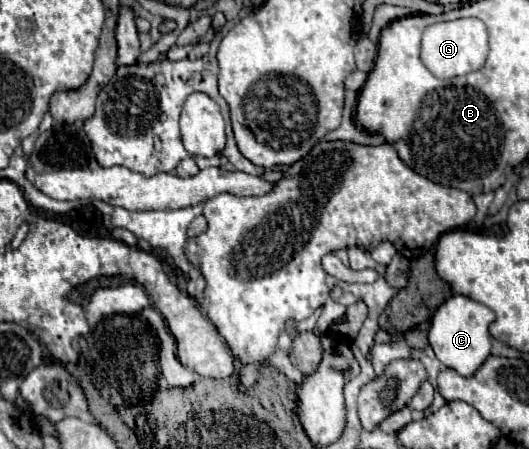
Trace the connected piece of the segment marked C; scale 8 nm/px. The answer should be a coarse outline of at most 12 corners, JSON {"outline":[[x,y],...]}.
{"outline":[[454,295],[432,317],[430,347],[470,377],[490,355],[494,313]]}

